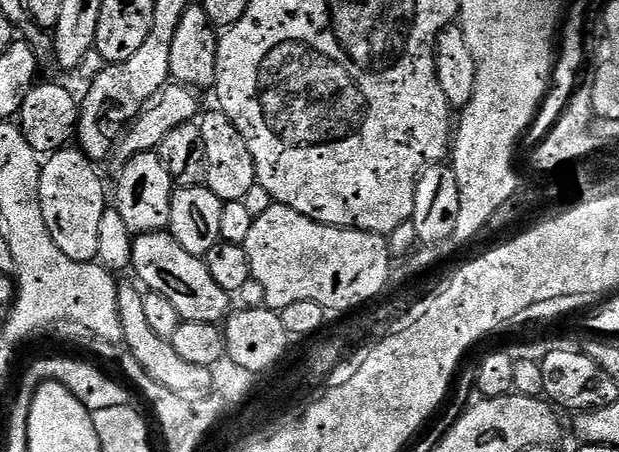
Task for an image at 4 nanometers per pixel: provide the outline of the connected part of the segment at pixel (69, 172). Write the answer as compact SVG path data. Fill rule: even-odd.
M68 145L62 151L54 151L46 156L39 172L39 200L41 201L41 217L45 217L45 225L49 229L49 237L53 237L53 245L69 257L69 261L94 263L97 260L97 245L101 226L101 213L109 206L109 195L103 192L103 183L95 172L96 164L84 151Z

